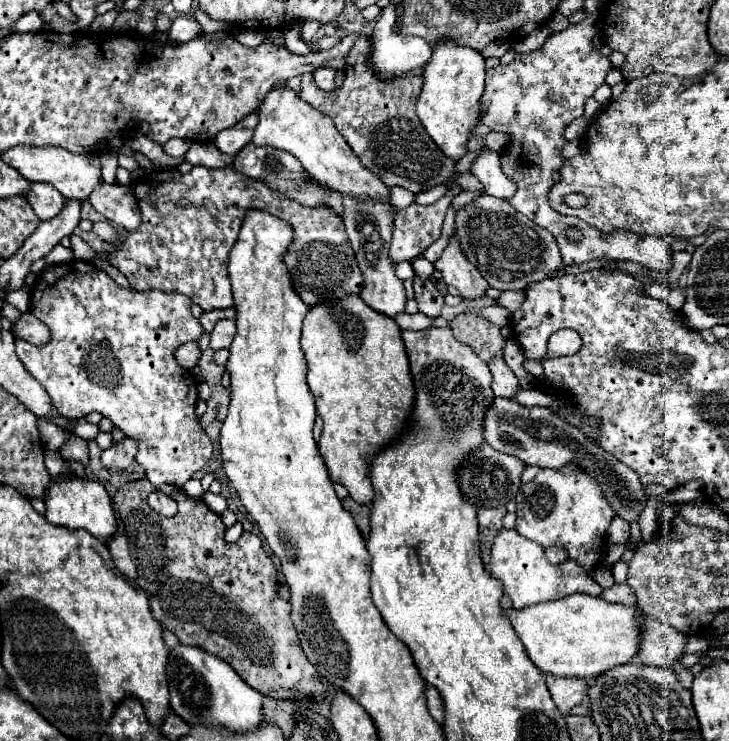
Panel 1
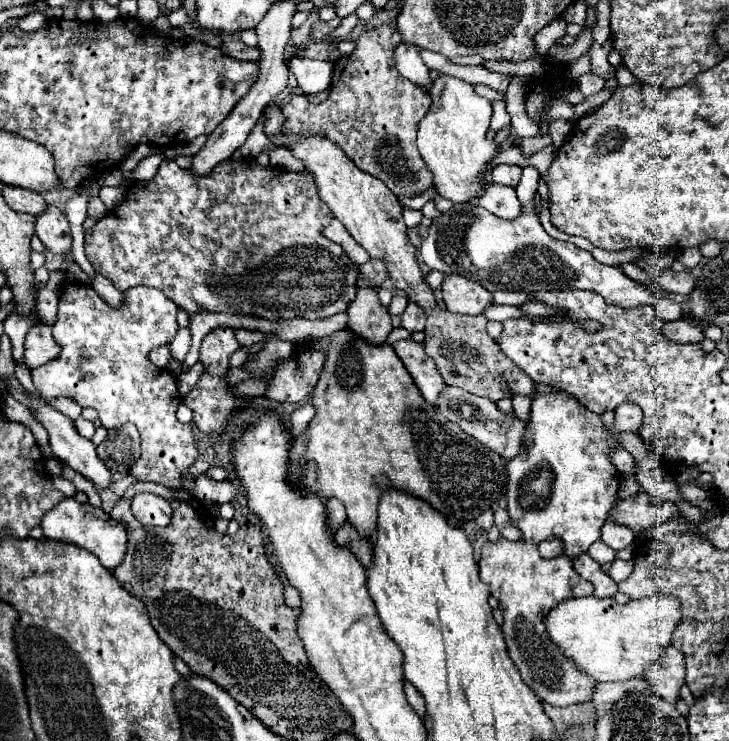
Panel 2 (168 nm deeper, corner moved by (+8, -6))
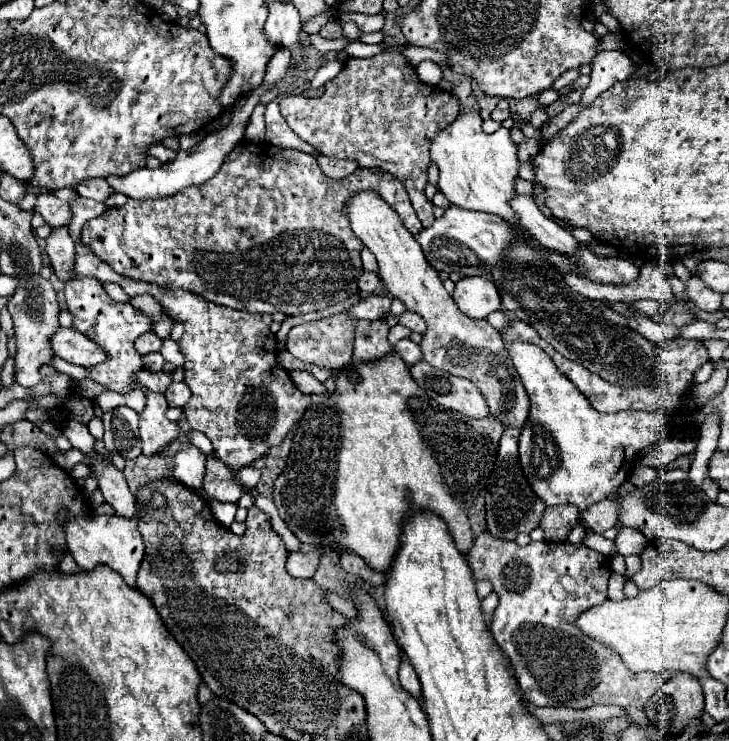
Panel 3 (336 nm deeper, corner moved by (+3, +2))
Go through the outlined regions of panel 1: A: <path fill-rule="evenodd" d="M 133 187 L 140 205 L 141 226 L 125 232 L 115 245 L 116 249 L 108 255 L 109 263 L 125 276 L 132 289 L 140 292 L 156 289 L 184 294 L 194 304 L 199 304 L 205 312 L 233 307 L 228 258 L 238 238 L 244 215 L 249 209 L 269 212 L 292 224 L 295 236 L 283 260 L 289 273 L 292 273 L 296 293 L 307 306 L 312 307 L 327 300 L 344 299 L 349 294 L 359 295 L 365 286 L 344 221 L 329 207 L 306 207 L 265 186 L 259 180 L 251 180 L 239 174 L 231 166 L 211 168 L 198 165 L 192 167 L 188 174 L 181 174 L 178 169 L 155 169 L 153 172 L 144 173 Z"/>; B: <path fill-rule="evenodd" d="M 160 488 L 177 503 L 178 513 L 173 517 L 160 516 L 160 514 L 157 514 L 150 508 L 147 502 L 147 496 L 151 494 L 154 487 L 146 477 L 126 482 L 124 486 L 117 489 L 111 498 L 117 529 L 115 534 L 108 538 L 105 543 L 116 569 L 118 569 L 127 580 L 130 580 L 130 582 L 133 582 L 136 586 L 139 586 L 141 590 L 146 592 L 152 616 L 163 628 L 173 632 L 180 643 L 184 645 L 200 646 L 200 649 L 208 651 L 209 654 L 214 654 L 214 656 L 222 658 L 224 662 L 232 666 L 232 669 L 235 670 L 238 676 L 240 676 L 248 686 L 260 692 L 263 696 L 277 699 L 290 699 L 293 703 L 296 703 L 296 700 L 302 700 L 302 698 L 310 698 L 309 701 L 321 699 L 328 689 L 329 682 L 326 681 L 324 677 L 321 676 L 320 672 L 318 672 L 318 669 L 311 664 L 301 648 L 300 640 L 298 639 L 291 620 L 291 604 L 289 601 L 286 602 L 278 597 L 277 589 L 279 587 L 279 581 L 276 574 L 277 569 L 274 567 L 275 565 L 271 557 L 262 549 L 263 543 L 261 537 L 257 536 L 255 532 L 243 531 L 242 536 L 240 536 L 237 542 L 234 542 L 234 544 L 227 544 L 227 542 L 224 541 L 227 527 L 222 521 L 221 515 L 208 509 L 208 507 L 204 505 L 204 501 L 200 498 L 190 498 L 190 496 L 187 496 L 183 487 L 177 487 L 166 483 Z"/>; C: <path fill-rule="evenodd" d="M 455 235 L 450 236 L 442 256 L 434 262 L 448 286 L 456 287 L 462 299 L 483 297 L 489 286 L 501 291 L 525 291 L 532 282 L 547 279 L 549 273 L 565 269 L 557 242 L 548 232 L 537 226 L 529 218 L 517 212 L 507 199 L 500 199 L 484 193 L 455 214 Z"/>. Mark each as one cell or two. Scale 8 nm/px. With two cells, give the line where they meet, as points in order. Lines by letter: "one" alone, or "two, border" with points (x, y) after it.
A: one
B: one
C: two, border (455, 234), (463, 253), (479, 270), (483, 279), (489, 285)

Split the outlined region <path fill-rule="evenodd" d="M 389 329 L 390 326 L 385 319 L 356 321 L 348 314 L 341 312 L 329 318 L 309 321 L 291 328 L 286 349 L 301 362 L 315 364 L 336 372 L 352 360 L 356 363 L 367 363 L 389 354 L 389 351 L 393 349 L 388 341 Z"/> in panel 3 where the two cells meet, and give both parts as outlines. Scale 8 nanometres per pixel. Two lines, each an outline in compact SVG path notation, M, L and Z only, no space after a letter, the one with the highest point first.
M341 312L329 318L322 318L294 326L291 328L286 342L287 352L290 352L301 362L315 364L318 367L331 369L336 372L353 360L356 325L357 321L354 318Z
M359 319L354 332L354 349L352 359L356 363L378 360L389 354L388 326L385 319Z

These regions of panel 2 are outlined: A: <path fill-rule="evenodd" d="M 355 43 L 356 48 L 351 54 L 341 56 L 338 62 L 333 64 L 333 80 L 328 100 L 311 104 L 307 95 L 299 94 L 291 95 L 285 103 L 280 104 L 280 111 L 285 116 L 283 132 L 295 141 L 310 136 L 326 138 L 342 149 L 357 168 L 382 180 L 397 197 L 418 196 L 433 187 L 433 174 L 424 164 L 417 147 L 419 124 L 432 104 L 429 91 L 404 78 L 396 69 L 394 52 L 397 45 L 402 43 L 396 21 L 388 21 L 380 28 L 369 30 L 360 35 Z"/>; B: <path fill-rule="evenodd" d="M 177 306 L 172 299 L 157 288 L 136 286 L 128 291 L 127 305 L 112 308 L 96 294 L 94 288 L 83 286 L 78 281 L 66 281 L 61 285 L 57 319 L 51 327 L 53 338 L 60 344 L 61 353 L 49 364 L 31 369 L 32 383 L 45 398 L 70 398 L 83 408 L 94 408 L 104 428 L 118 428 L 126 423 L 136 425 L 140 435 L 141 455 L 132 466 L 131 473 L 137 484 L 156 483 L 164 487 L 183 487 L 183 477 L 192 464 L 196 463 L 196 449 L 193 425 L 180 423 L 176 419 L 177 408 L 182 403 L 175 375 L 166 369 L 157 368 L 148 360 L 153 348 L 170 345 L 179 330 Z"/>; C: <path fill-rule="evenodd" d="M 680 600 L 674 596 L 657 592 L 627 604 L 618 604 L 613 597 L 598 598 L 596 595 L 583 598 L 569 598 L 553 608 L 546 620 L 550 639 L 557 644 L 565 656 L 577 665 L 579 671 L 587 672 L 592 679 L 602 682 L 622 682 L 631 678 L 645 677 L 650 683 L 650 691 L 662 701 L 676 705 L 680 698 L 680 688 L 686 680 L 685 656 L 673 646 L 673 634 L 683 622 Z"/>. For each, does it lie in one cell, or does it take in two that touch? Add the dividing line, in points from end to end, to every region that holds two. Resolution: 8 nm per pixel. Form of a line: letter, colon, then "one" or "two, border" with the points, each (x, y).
A: one
B: one
C: two, border (672, 645), (644, 673), (645, 676)

